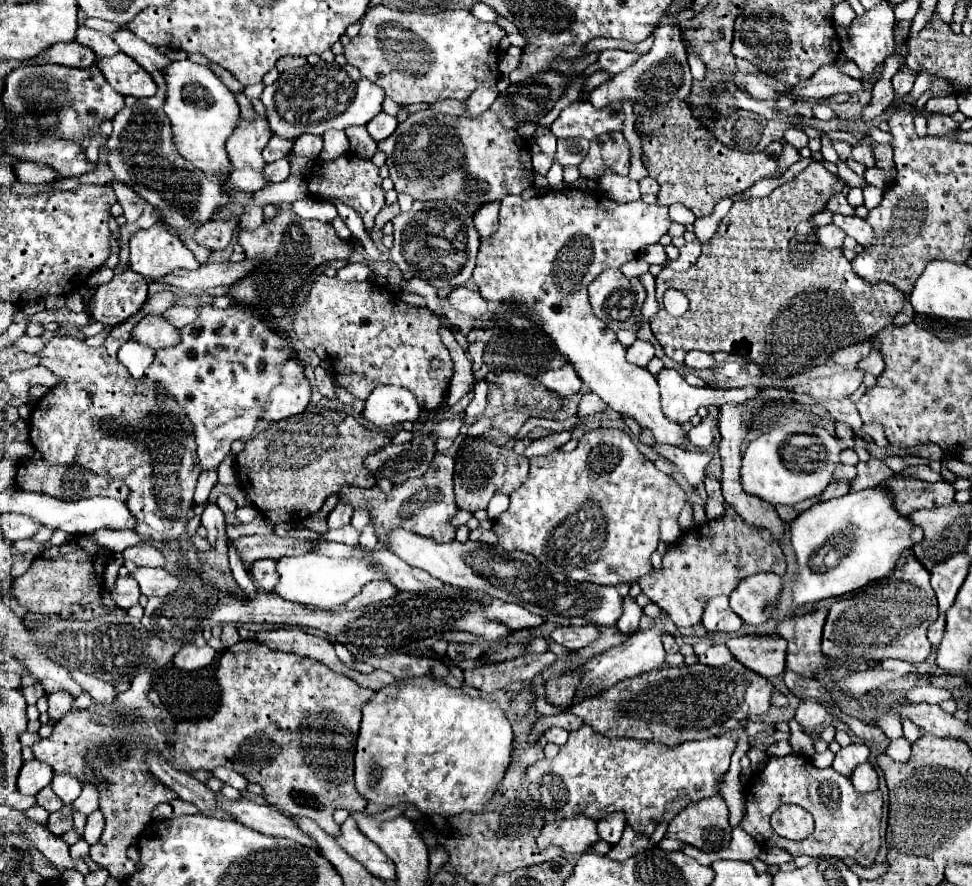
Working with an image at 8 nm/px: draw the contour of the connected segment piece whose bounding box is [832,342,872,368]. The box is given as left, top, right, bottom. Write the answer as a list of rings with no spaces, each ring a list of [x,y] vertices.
[[[860,342],[860,344],[856,344],[856,346],[848,346],[848,348],[840,350],[840,352],[836,352],[832,358],[834,358],[836,364],[842,364],[842,366],[852,368],[852,366],[856,366],[862,358],[866,358],[866,356],[870,354],[870,350],[872,350],[872,344],[870,344],[870,342]]]

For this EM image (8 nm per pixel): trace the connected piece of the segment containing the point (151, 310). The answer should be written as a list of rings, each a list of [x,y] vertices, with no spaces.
[[[156,292],[152,296],[148,296],[148,300],[144,302],[144,306],[140,308],[142,314],[162,314],[164,310],[168,310],[172,304],[176,304],[176,296],[172,292]]]

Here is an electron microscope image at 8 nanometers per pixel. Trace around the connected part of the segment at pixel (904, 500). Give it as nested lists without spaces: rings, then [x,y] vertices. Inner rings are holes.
[[[890,478],[884,482],[892,490],[894,506],[900,514],[912,514],[922,508],[936,508],[954,502],[956,490],[946,482],[922,482],[916,478]]]

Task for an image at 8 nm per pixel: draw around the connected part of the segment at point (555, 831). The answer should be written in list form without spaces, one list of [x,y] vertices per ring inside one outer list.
[[[580,814],[554,824],[546,824],[536,838],[536,844],[540,848],[558,846],[562,848],[564,856],[584,854],[592,848],[594,842],[598,842],[596,822]]]

